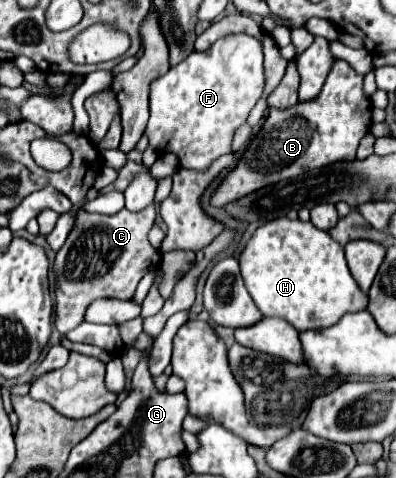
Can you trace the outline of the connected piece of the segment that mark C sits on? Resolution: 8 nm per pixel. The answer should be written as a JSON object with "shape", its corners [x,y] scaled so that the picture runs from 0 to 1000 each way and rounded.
{"shape":[[[432,370],[402,374],[402,391],[381,433],[361,441],[306,437],[290,450],[250,450],[199,441],[189,475],[139,538],[139,684],[154,701],[215,672],[215,651],[240,626],[336,626],[346,592],[361,575],[396,559],[391,538],[407,538],[381,517],[371,487],[391,467],[396,429],[432,404]]]}

